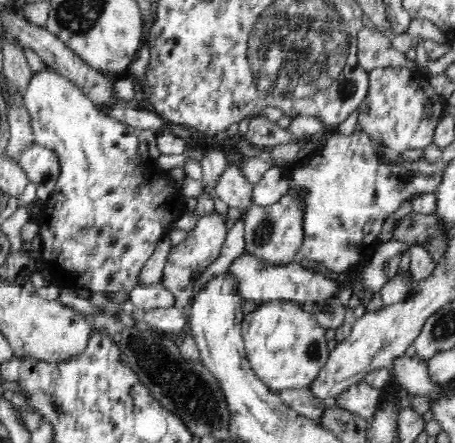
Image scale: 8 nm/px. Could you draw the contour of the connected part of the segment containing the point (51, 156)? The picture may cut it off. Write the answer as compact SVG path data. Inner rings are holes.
M32 144L17 159L26 172L29 182L34 183L39 200L49 200L61 174L60 160L56 152L38 144Z

